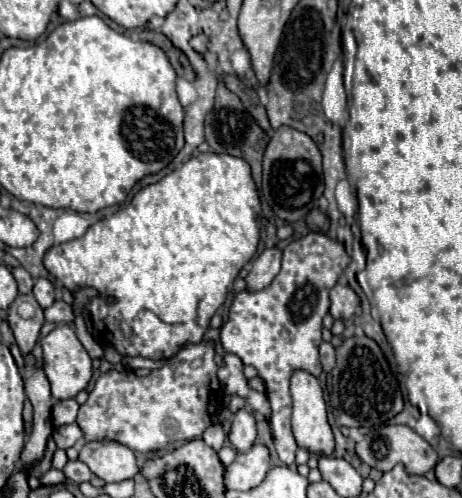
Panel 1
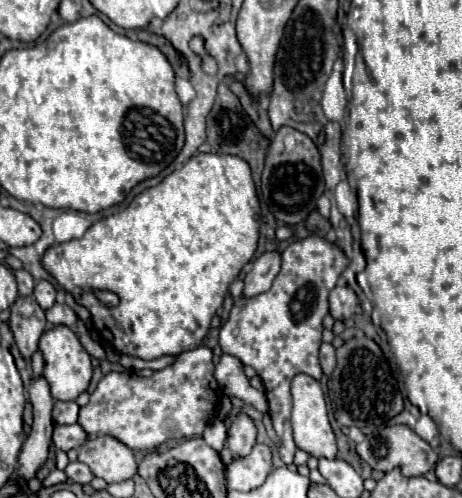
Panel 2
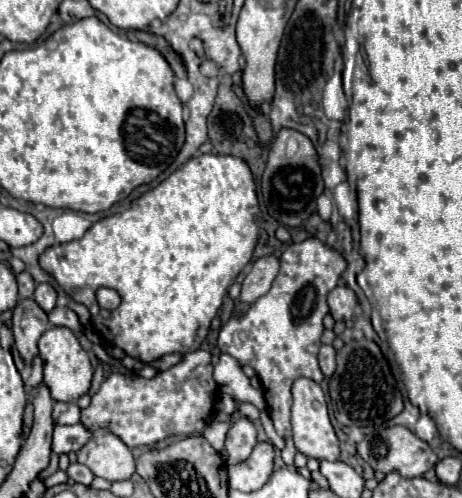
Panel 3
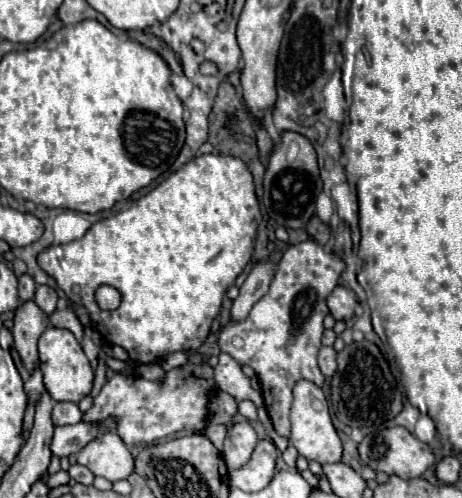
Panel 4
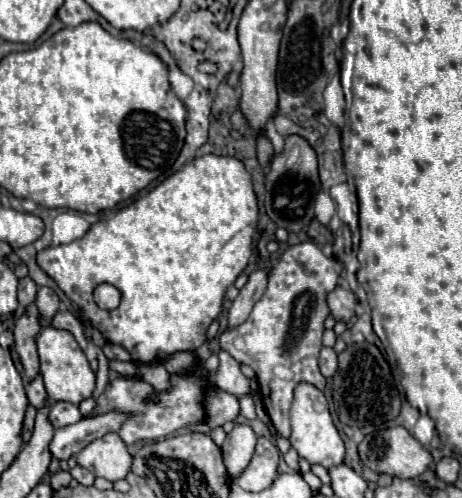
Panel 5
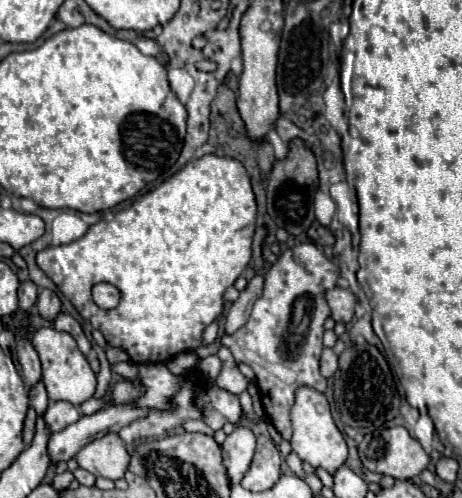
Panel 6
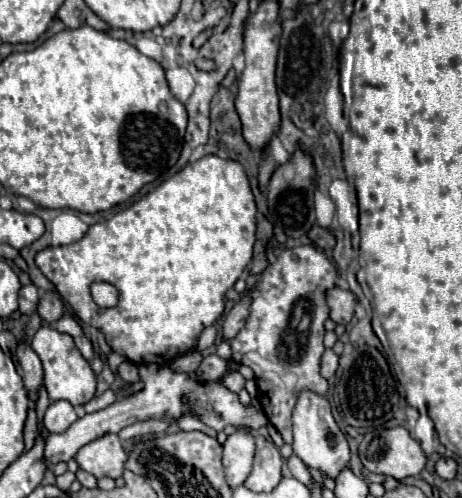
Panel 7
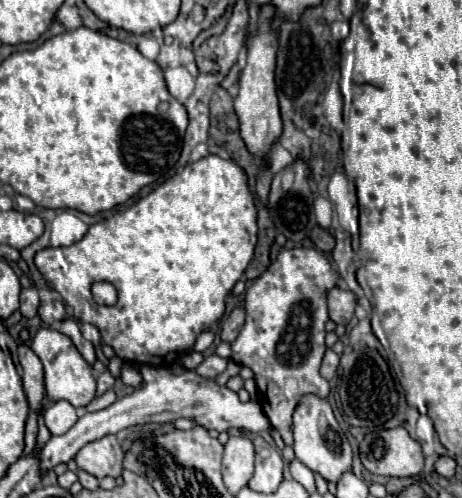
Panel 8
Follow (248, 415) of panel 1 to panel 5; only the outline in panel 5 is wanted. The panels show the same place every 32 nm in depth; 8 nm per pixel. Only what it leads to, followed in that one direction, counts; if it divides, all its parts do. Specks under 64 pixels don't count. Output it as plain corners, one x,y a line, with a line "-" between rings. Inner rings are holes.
236,424
234,430
226,436
222,444
222,454
230,476
236,476
236,472
242,472
248,466
256,440
258,438
248,424

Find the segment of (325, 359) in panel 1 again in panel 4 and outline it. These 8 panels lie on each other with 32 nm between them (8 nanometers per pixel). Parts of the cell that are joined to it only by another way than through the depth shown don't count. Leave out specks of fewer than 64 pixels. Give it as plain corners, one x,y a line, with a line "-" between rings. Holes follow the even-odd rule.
322,346
318,354
318,364
324,376
332,376
336,372
336,350
332,346

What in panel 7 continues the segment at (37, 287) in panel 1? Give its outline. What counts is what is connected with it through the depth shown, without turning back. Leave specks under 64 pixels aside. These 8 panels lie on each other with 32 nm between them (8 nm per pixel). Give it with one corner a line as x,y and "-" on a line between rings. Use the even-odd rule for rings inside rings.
46,292
46,296
40,298
40,302
38,302
38,314
48,324
54,324
64,314
64,306
62,306
60,298
54,292

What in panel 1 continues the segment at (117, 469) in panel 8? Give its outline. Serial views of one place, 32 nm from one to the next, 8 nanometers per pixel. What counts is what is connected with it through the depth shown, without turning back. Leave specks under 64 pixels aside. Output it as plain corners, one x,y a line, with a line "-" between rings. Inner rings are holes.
110,440
86,442
80,448
80,460
104,482
122,482
140,472
134,452

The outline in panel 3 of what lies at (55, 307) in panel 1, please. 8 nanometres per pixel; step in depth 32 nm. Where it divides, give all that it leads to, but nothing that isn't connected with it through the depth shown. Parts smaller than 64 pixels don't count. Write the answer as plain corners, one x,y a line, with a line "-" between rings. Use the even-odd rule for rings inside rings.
56,306
54,310
48,312
48,320
54,324
54,326
66,326
70,328
76,336
80,336
80,322
78,322
78,316
68,308
68,306

